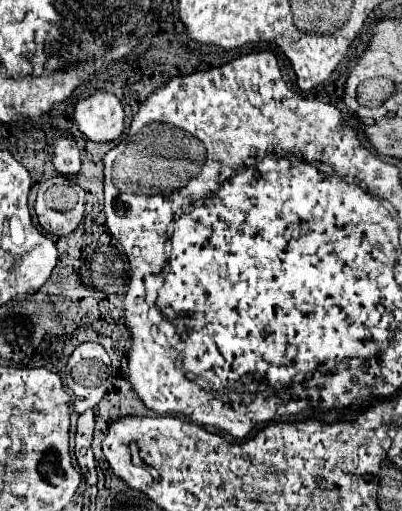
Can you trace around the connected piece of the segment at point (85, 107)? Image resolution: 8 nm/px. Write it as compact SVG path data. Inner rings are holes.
M108 92L80 100L74 110L80 132L92 142L114 142L124 132L124 110L120 100Z

